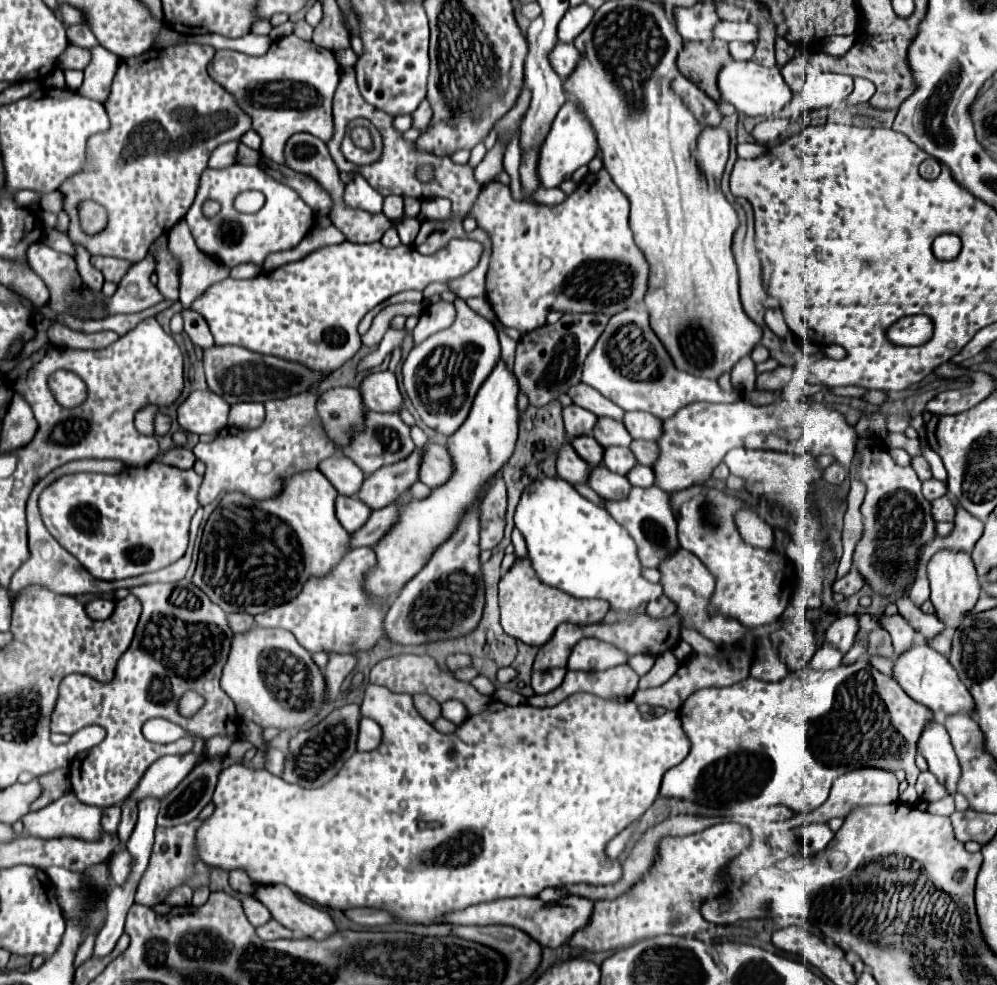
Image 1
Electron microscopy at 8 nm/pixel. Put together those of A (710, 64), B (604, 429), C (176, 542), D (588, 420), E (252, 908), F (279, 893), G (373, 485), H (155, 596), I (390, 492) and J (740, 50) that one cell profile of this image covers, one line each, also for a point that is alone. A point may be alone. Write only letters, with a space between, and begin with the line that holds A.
A
B
C
D
E
F
G I
H
J

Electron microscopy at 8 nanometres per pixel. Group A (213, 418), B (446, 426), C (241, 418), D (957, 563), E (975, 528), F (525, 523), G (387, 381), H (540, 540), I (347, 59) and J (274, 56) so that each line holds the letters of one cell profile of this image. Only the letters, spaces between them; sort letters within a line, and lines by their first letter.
A
B
C
D
E
F H
G
I
J

